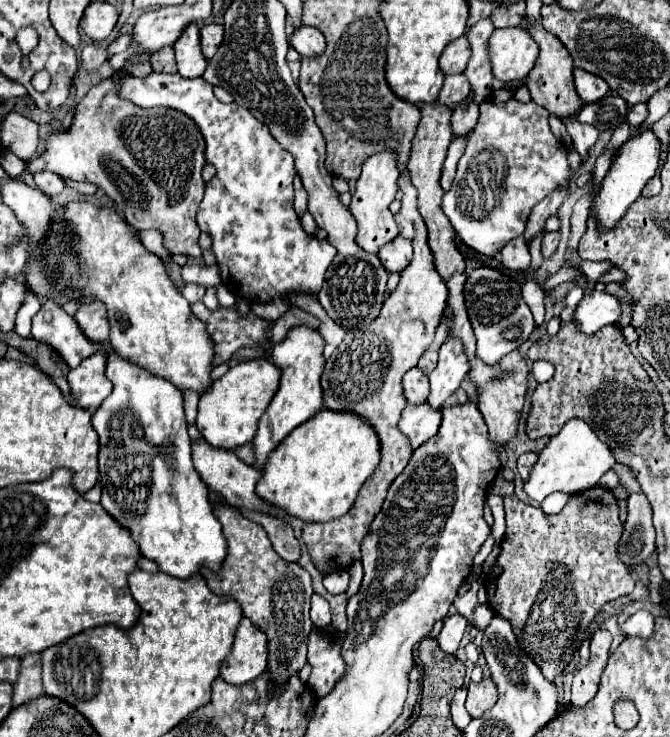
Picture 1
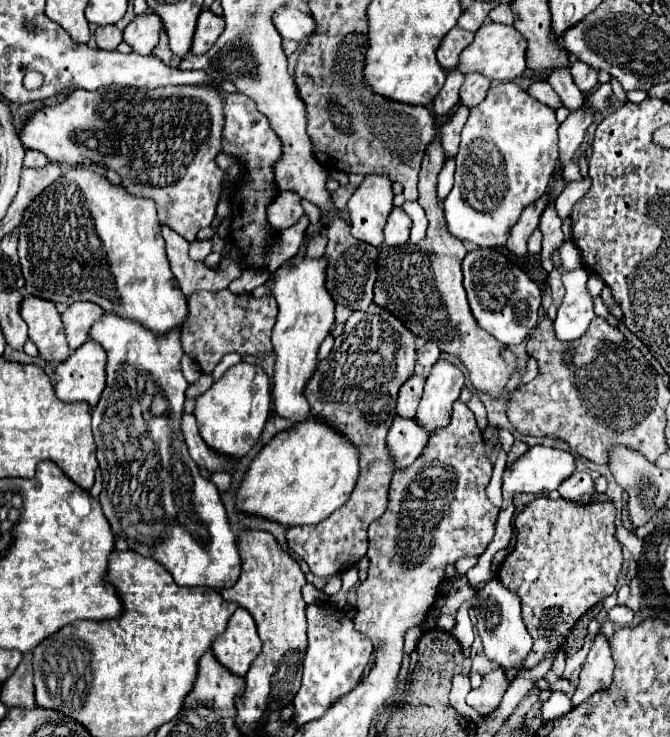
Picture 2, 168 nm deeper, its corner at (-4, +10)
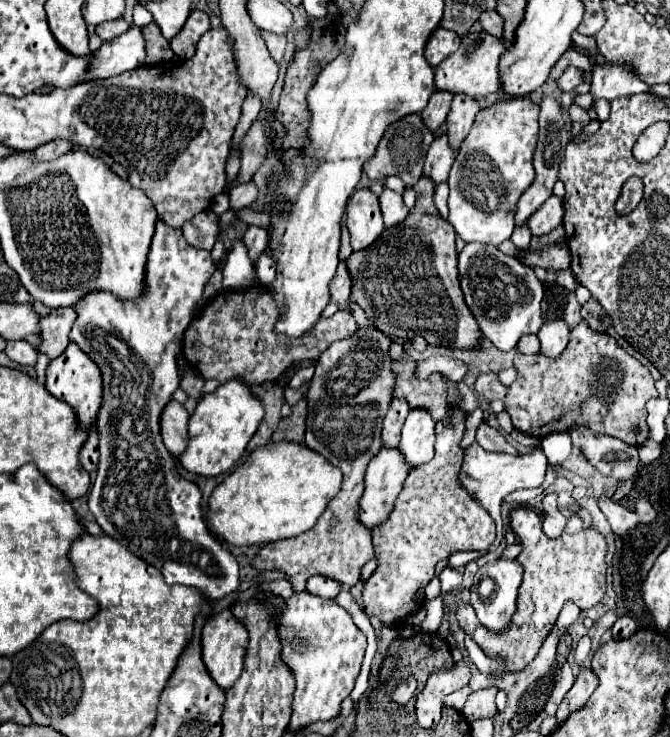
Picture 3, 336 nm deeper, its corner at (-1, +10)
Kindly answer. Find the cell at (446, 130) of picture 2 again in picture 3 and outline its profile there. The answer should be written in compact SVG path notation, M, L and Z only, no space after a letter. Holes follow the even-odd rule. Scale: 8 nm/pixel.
M441 135L429 147L425 167L423 167L423 175L429 177L435 185L445 183L449 177L449 169L451 169L453 161L455 161L455 157L453 157L453 153L449 153L449 143L445 141L445 135Z

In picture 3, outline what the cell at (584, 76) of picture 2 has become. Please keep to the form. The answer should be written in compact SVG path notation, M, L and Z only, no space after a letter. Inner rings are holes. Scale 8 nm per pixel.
M569 67L559 79L557 79L557 87L561 91L573 91L579 83L583 81L583 71L577 67Z

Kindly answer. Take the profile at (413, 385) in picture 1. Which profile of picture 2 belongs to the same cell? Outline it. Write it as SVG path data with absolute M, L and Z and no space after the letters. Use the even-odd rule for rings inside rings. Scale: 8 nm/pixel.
M412 375L398 393L398 407L396 413L404 415L404 417L414 417L420 397L422 397L422 389L424 389L424 377L422 375Z

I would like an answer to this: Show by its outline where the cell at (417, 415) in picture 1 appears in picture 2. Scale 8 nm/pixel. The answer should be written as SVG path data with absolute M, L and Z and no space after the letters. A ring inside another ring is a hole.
M394 417L388 431L388 447L394 457L396 469L404 469L414 463L414 459L422 453L428 443L426 427L416 419Z

